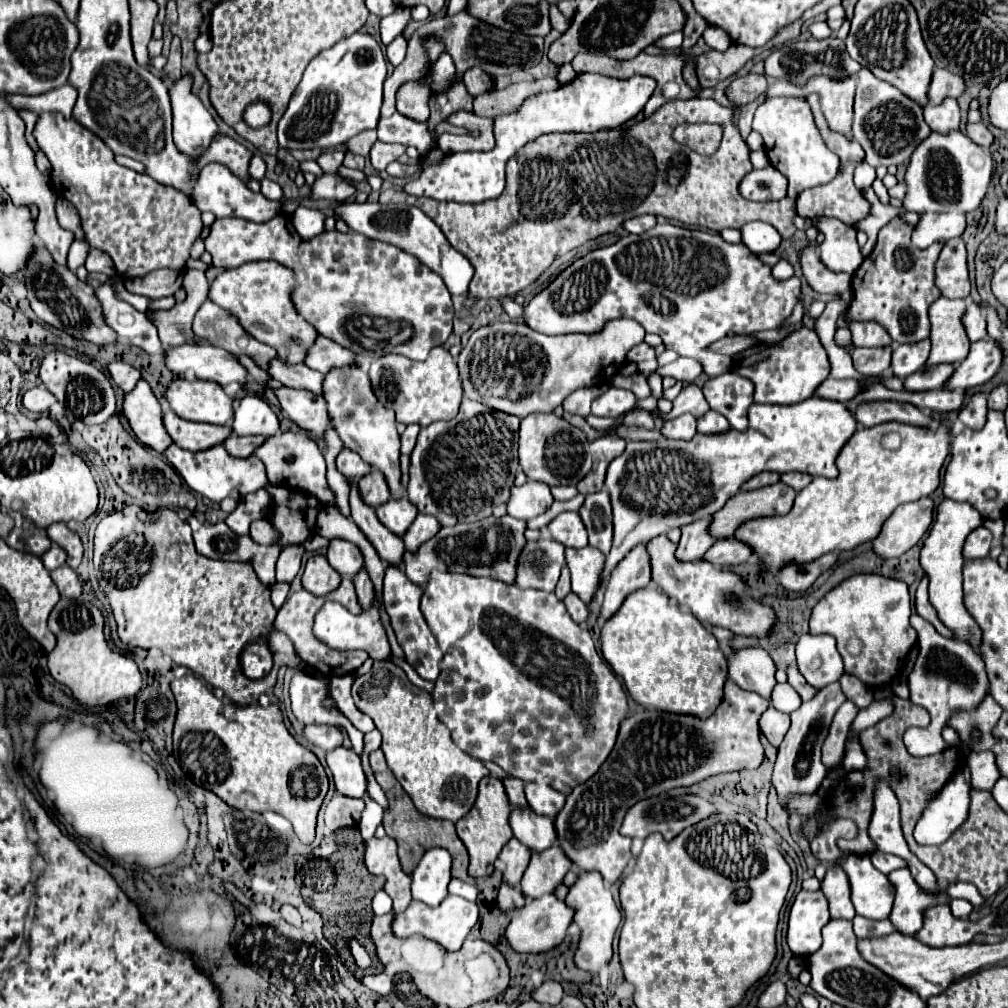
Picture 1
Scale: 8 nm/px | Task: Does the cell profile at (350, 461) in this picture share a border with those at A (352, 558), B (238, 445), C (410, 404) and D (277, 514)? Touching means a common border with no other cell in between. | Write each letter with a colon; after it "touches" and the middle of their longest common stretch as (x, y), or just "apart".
A: apart
B: apart
C: apart
D: apart

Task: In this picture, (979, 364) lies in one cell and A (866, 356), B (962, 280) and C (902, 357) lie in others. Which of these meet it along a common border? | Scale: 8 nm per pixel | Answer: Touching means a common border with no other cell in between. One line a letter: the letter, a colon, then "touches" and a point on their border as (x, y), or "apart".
A: apart
B: apart
C: apart

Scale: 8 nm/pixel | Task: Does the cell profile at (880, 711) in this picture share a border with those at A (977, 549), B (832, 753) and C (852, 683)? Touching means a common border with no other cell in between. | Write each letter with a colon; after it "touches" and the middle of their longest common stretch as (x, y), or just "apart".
A: apart
B: touches (853, 719)
C: touches (867, 705)

